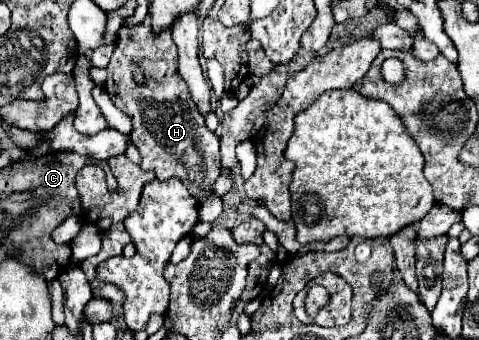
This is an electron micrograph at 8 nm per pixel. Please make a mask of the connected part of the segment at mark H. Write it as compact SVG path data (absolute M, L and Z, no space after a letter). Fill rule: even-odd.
M151 19L139 25L121 25L115 41L115 51L107 65L107 81L103 83L103 89L115 107L119 107L133 121L131 141L141 153L139 167L153 169L161 181L179 177L193 195L209 195L213 181L221 173L219 139L213 131L207 129L187 83L177 73L177 47L169 31L153 35L149 21ZM133 69L143 69L143 85L135 83Z

